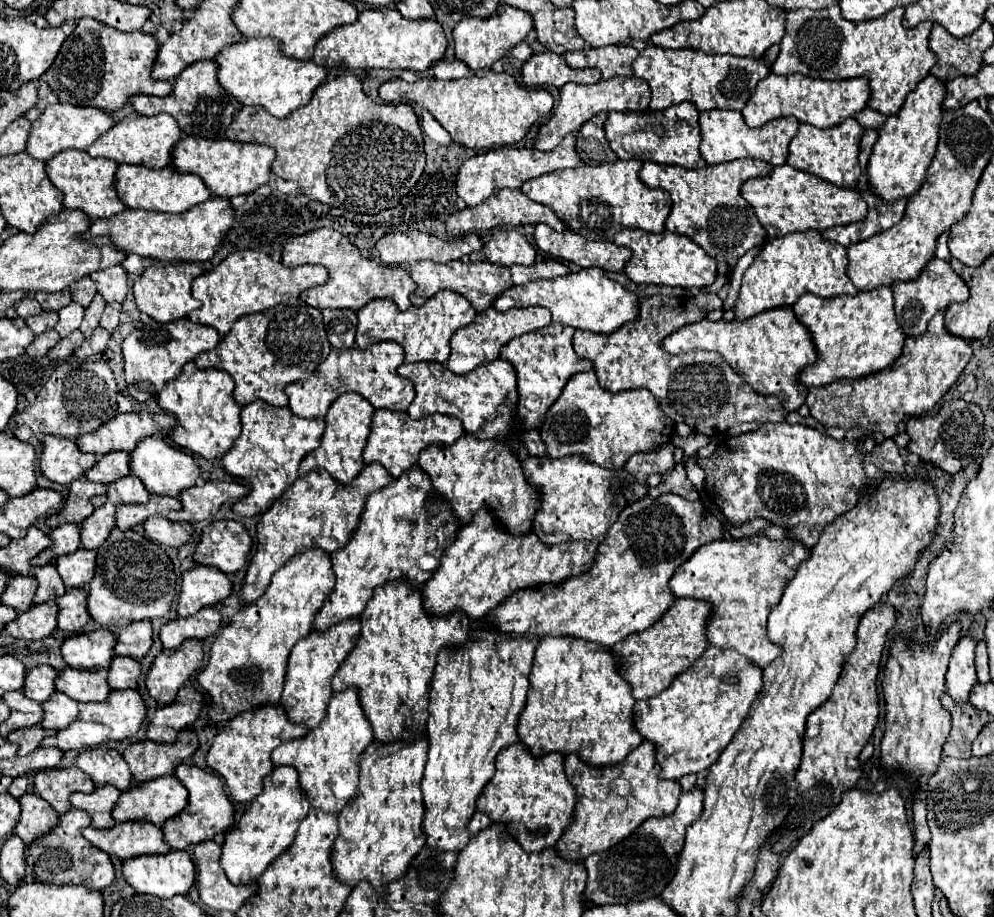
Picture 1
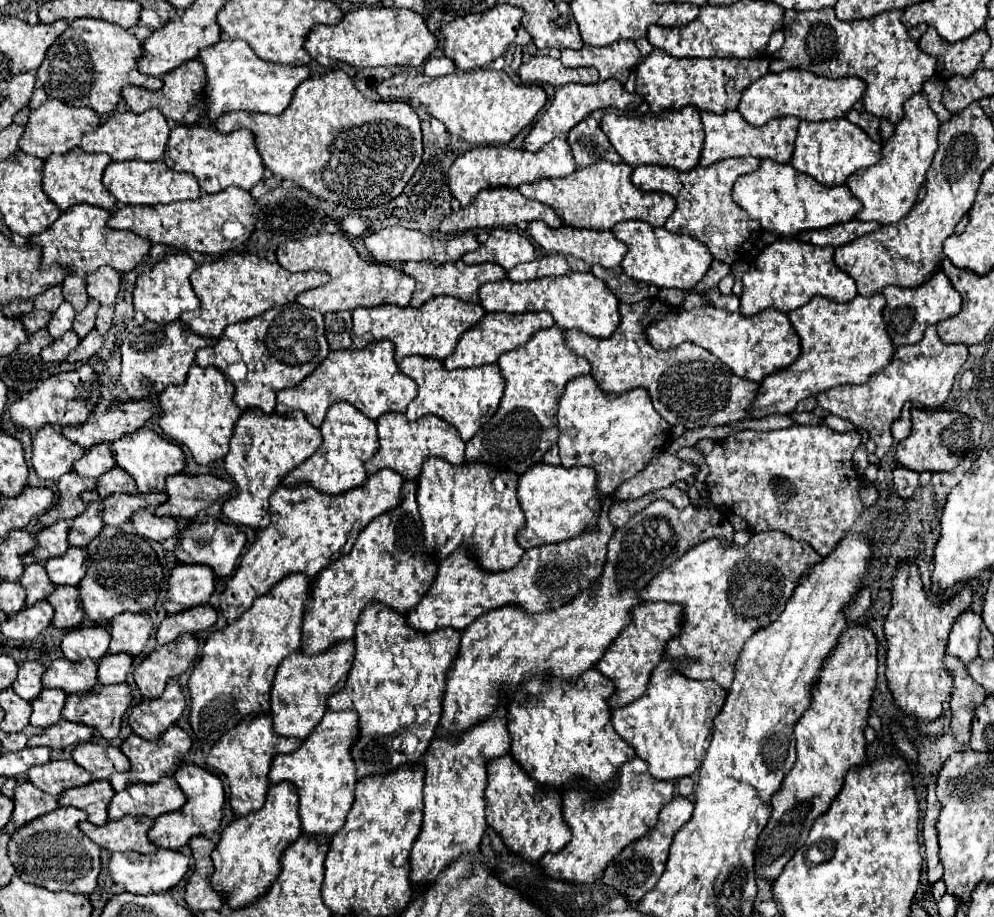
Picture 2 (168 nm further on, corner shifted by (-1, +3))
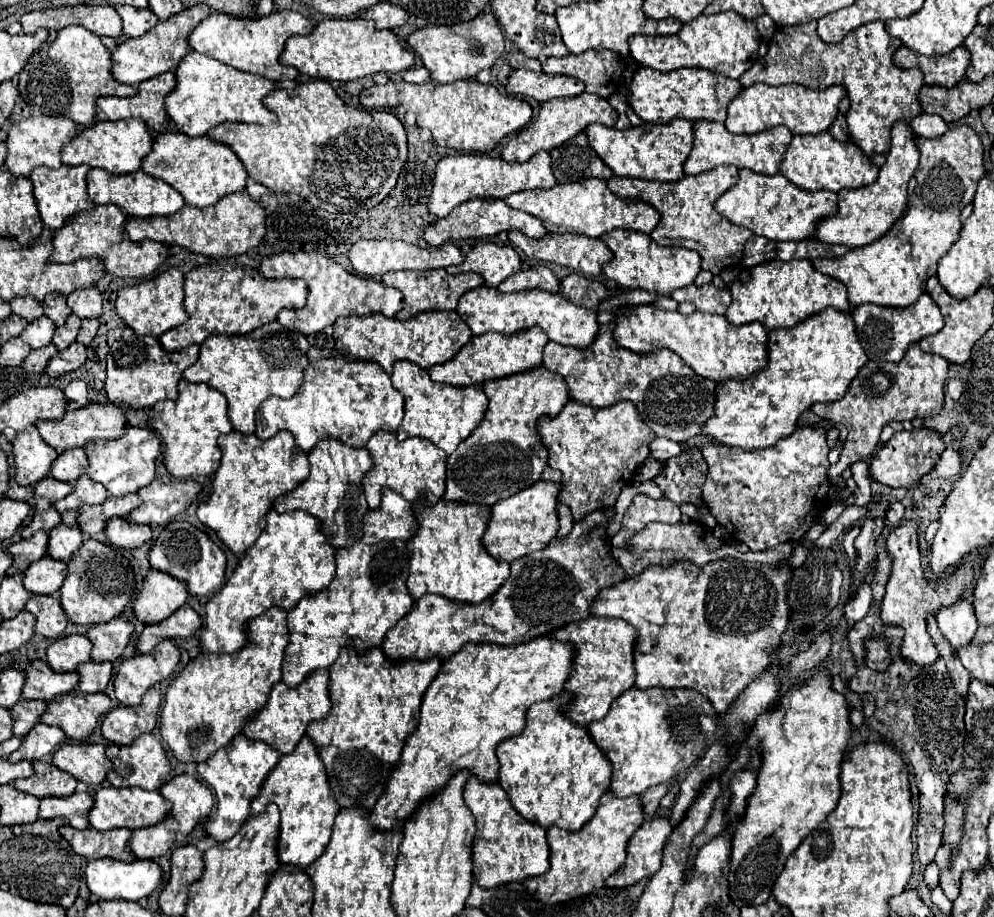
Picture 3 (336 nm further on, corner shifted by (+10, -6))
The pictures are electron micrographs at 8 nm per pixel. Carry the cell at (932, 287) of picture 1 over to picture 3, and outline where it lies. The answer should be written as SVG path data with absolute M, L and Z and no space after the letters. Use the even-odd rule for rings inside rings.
M923 292L909 308L881 308L875 304L857 306L853 310L853 320L861 346L865 348L869 360L875 362L899 362L911 342L919 342L921 338L939 332L941 324L945 324L945 320L941 320L941 310L937 308L937 304L933 304L933 298L927 292Z

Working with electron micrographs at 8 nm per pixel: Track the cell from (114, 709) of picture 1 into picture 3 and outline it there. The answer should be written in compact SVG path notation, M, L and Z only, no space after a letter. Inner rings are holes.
M73 690L65 696L55 696L49 700L41 722L49 726L59 726L69 738L87 742L95 732L99 718L111 710L111 700L105 692L85 694Z

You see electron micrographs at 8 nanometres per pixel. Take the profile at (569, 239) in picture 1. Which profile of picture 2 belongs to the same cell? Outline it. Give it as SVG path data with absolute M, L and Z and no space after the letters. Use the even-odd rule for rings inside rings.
M532 221L528 225L528 233L530 237L542 245L548 253L560 253L560 255L572 255L578 259L584 259L586 263L600 263L602 267L618 267L620 259L626 255L628 247L624 243L620 243L612 231L592 231L592 229L572 229L568 225L560 227L560 229L550 229L546 227L546 223L540 221Z

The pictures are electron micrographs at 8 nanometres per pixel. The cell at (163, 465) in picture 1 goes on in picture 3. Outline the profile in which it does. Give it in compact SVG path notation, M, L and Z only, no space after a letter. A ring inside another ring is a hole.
M129 426L127 432L117 440L95 440L85 444L83 448L89 458L87 476L95 482L101 482L111 496L127 496L127 492L135 494L143 486L151 484L155 478L157 460L161 458L161 440L155 432L147 428Z

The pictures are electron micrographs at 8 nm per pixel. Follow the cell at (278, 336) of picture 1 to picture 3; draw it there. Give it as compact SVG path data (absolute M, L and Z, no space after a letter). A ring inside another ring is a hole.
M273 320L245 336L209 336L201 344L197 362L183 374L187 382L203 382L223 392L229 402L227 414L233 428L243 434L251 434L255 432L255 412L259 404L271 396L293 396L301 386L307 366L307 338L301 336L301 332L281 328L281 324Z

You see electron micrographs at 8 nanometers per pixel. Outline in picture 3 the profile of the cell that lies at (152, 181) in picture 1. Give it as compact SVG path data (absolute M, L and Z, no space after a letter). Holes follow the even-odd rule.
M91 170L87 176L87 190L95 204L115 204L131 218L151 218L151 216L171 216L185 204L183 196L161 178L153 178L143 170L133 174L109 174L107 170Z

